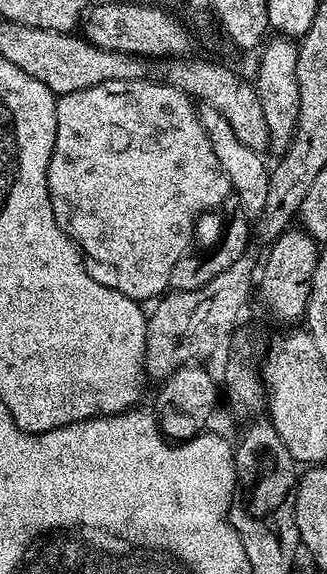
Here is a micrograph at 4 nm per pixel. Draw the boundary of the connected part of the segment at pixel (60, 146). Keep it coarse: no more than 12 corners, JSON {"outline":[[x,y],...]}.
{"outline":[[59,96],[47,189],[87,273],[153,300],[232,195],[191,97]]}

